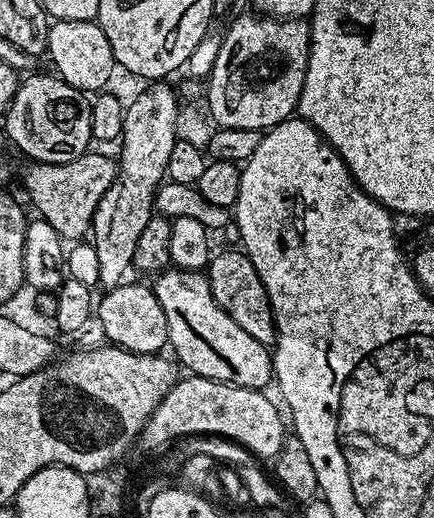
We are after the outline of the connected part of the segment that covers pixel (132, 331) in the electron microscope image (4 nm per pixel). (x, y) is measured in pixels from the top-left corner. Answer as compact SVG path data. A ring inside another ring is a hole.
M123 281L105 292L103 299L96 303L96 323L102 326L109 342L115 347L122 347L137 355L156 355L170 341L168 333L168 317L164 317L164 309L149 286L142 283Z

